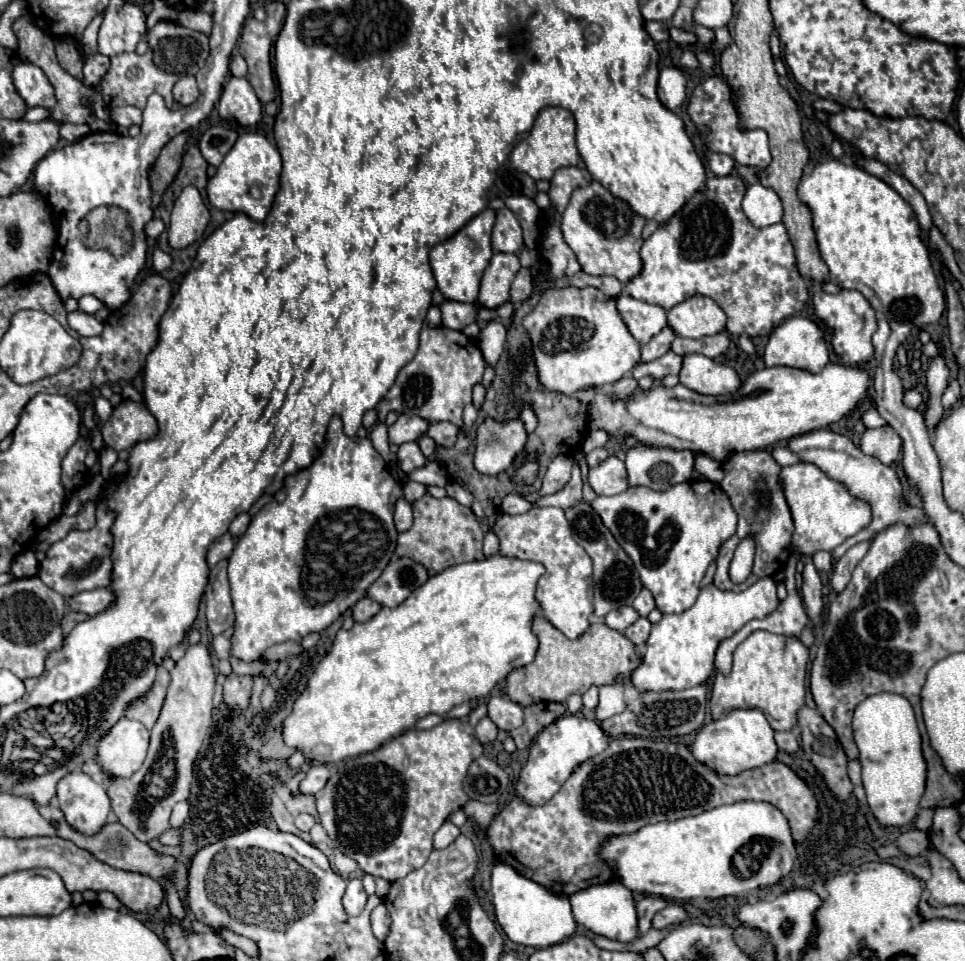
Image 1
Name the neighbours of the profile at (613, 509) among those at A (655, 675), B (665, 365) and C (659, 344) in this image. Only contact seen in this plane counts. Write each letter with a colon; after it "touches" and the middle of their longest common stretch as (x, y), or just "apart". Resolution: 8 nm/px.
A: touches (687, 608)
B: apart
C: apart

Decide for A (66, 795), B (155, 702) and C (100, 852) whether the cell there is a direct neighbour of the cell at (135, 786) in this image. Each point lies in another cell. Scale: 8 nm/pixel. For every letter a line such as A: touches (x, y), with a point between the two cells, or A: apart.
A: touches (109, 799)
B: touches (163, 701)
C: touches (130, 831)

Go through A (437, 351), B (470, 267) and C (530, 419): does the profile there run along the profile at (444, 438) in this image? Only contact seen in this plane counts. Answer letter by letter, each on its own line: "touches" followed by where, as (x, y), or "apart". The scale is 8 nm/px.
A: touches (446, 420)
B: apart
C: apart

